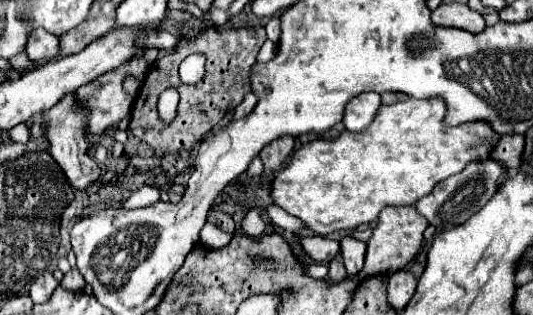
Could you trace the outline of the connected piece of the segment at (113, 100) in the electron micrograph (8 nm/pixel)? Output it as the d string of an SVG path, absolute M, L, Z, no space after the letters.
M135 57L135 59L131 59L131 61L123 63L123 65L119 65L115 71L105 73L103 77L97 77L97 79L91 81L87 87L81 87L81 89L77 91L77 93L79 93L77 99L79 99L83 105L87 105L87 107L91 109L91 117L89 117L89 131L91 131L91 133L101 135L101 133L105 133L111 125L123 121L123 119L129 115L133 97L131 97L129 93L125 93L123 87L121 87L123 77L127 77L127 75L131 73L131 75L143 79L143 77L147 75L147 71L149 71L149 65L143 61L143 57Z

